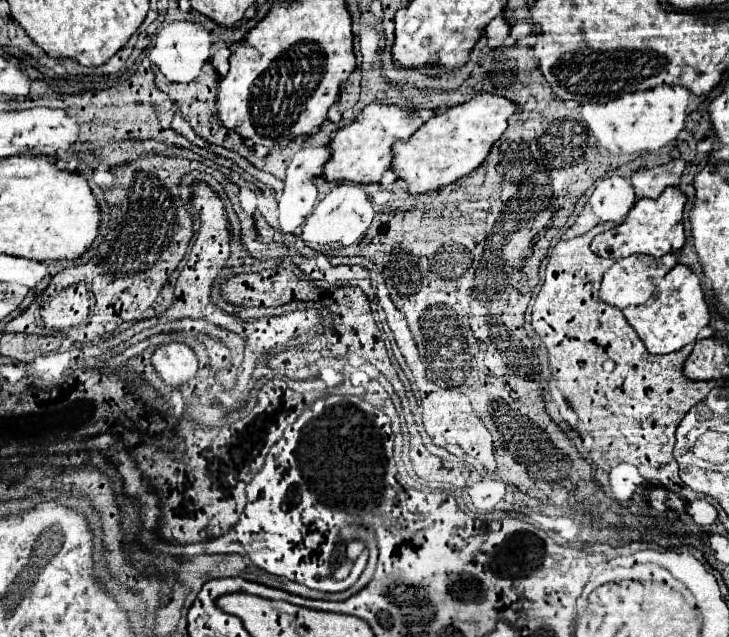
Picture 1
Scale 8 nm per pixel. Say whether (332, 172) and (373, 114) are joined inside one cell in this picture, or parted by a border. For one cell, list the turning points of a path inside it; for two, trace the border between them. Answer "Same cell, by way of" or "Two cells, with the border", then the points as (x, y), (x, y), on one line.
Same cell, by way of (355, 143)

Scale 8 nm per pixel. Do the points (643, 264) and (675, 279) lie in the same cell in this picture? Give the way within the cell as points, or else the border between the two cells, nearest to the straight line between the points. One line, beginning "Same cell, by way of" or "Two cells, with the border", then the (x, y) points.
Two cells, with the border (623, 311), (630, 306), (639, 306), (647, 302), (656, 291), (662, 278), (665, 278), (665, 275), (679, 263)

